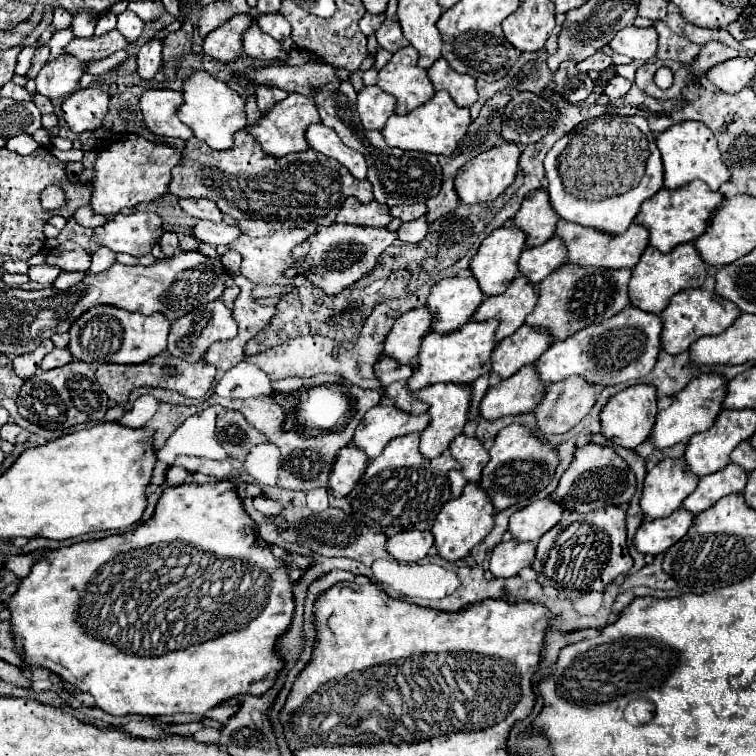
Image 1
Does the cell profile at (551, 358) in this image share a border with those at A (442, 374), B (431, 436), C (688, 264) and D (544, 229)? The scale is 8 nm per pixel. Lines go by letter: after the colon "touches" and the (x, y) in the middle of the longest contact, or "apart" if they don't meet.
A: apart
B: apart
C: touches (643, 310)
D: apart

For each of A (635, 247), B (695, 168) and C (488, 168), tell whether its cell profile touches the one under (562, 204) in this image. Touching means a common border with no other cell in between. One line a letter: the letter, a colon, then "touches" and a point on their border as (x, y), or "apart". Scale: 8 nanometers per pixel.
A: touches (596, 228)
B: touches (661, 161)
C: apart

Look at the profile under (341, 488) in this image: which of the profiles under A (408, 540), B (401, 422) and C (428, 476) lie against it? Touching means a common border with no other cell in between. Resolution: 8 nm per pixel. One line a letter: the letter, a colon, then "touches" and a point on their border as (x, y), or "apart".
A: apart
B: touches (360, 450)
C: touches (358, 479)

